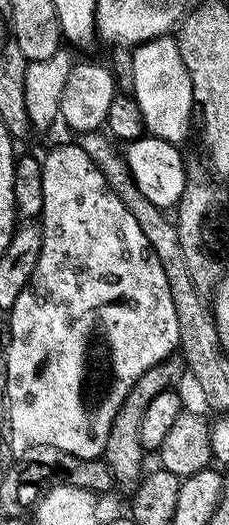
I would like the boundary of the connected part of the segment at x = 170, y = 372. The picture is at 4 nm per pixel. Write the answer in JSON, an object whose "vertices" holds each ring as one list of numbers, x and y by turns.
{"vertices":[[171,357,162,363,157,363,152,369,148,369,138,378,136,385,132,385,132,389,128,389,128,397,124,397,124,403,120,405,120,409,116,413,116,421,112,421,112,429,108,433,108,445,104,456,104,462,117,486,119,484,127,491,132,491,137,486,137,482,144,473,144,466,142,467,144,448,140,437,140,425,144,421,144,413,148,409,152,397,171,390,175,386,174,382,177,381,178,374,183,374,183,371,183,360]]}

